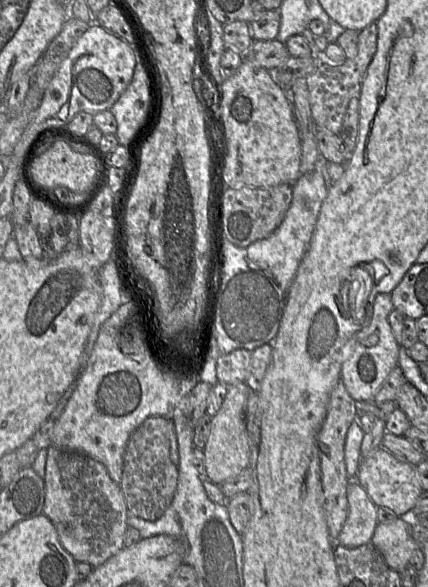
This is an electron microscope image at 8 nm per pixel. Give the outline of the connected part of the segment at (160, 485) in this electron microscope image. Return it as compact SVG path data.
M164 416L146 418L127 442L120 488L128 511L148 521L158 520L171 504L178 483L178 468L170 459L173 422Z

